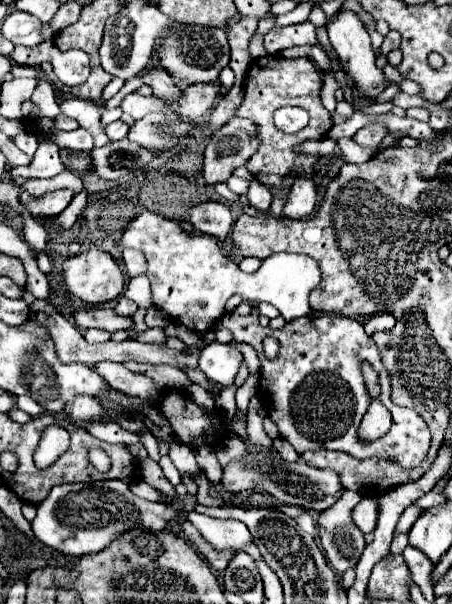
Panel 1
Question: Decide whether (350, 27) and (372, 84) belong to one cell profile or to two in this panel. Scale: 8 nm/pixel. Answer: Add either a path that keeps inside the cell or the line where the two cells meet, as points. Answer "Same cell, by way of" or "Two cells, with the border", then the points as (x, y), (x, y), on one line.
Same cell, by way of (359, 56)

